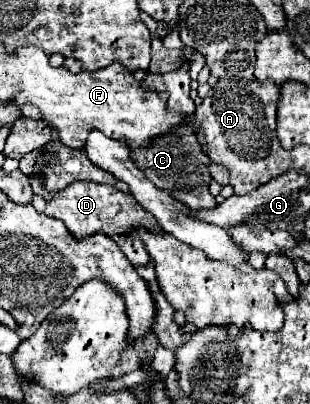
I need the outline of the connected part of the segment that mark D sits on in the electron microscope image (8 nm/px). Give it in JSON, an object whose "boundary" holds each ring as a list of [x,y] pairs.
{"boundary":[[[74,182],[70,184],[70,188],[64,188],[60,190],[48,204],[46,204],[46,210],[44,210],[46,216],[50,218],[58,218],[66,224],[66,228],[70,230],[70,234],[76,238],[76,240],[84,240],[84,238],[90,238],[98,232],[106,234],[110,240],[114,240],[120,250],[126,254],[126,258],[138,268],[138,266],[146,266],[150,262],[150,256],[148,252],[144,250],[144,244],[142,240],[138,238],[136,230],[138,228],[144,228],[148,230],[150,234],[156,234],[156,236],[162,236],[166,234],[160,224],[154,220],[154,216],[150,216],[150,212],[146,212],[136,200],[132,194],[126,194],[126,192],[120,192],[118,188],[114,186],[104,186],[104,184],[96,184],[96,182]]]}

